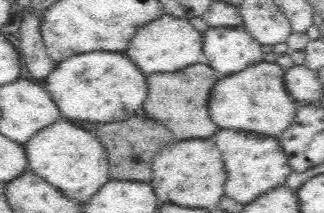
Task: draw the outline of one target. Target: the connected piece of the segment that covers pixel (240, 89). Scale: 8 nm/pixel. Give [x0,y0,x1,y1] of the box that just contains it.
[209,63,297,138]

